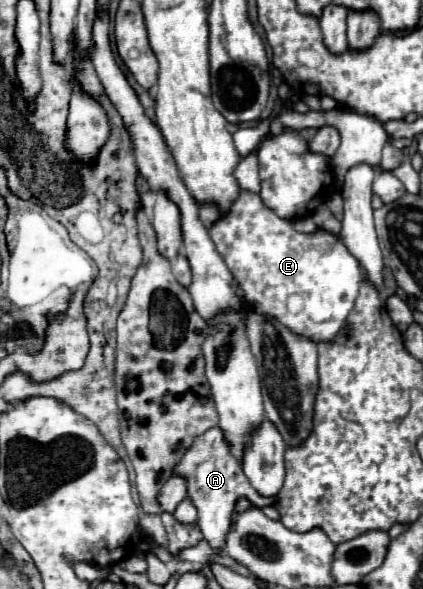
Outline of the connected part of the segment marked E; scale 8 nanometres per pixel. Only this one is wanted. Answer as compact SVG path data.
M241 190L237 200L233 200L229 212L225 212L209 230L209 236L223 256L225 264L233 272L235 280L243 286L245 298L259 314L275 316L289 330L303 334L307 338L317 340L333 340L335 334L345 324L345 318L353 310L353 302L359 292L359 284L363 278L359 260L347 250L343 240L323 228L317 228L311 234L301 234L293 228L289 220L279 218L273 210L269 210L261 196L255 192Z

